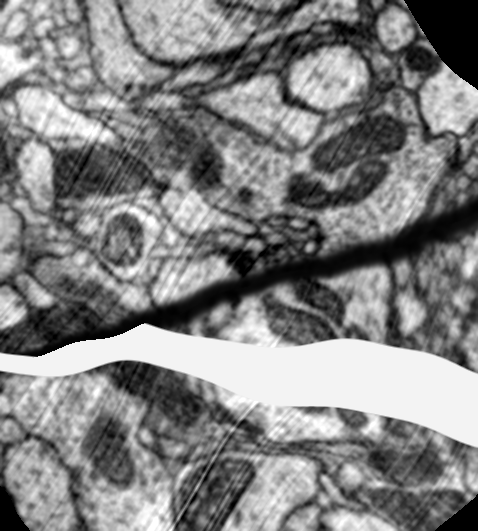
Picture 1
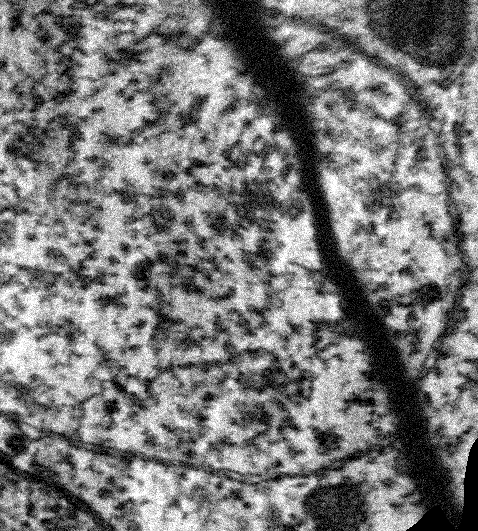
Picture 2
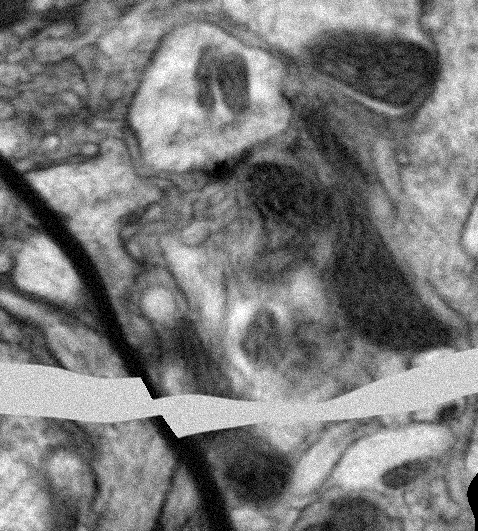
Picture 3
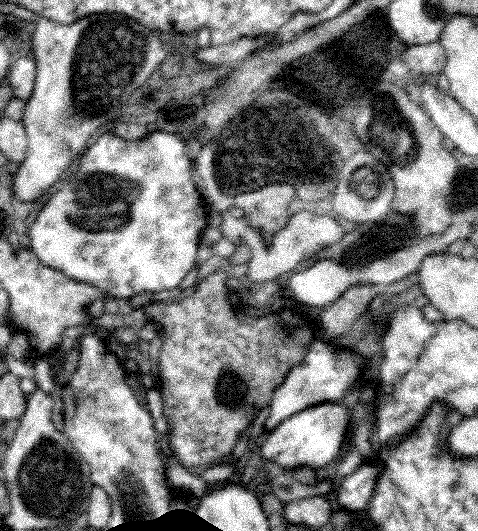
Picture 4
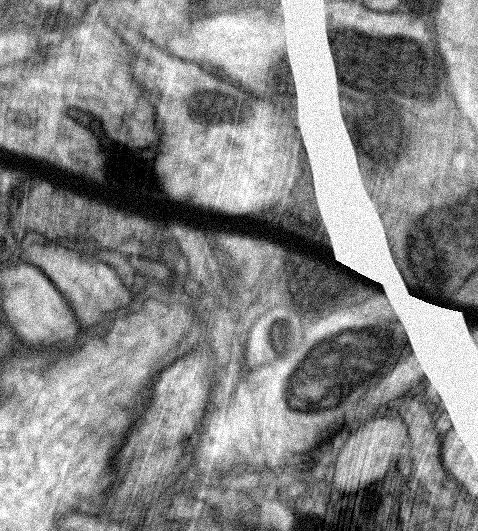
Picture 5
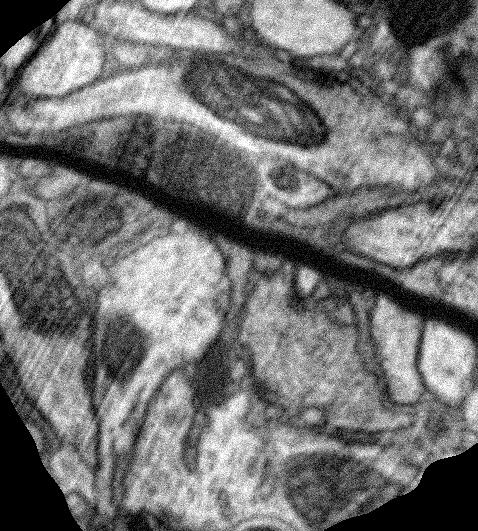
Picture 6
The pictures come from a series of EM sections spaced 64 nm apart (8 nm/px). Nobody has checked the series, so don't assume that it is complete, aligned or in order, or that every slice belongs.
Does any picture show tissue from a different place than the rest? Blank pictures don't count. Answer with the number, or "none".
2

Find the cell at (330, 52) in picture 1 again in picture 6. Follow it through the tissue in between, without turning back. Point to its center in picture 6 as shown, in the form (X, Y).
(447, 361)

